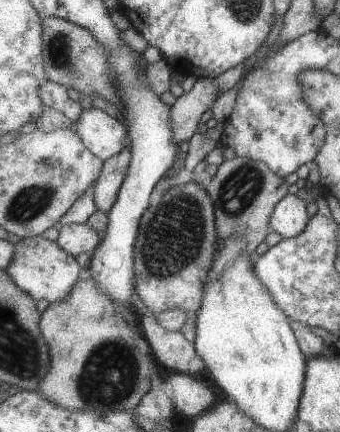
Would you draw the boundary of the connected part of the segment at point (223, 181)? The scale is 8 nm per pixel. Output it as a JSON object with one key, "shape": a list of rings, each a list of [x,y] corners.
{"shape":[[[238,155],[222,162],[216,170],[217,172],[213,173],[215,175],[213,181],[209,183],[208,190],[215,203],[216,223],[220,223],[220,243],[228,241],[228,237],[244,235],[244,239],[248,241],[248,253],[254,253],[270,235],[272,230],[270,217],[272,217],[276,205],[288,195],[288,189],[291,185],[286,181],[286,178],[276,175],[266,163]]]}

